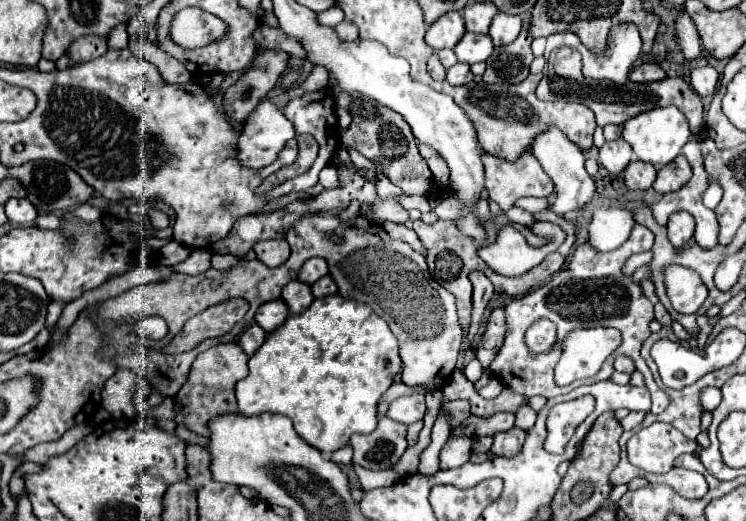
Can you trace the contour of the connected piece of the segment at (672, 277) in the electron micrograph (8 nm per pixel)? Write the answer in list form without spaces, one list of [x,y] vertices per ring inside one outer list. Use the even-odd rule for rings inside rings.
[[[681,265],[665,267],[665,287],[679,313],[695,313],[707,297],[707,287],[701,283],[701,277]]]

